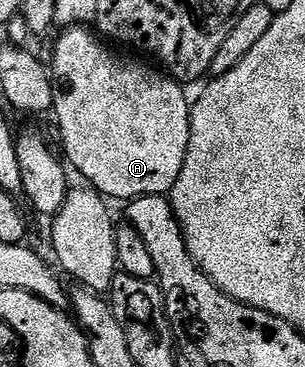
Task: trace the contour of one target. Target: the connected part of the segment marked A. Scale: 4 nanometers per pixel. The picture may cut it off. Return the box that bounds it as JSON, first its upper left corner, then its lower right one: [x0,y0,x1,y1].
[52,26,192,202]

